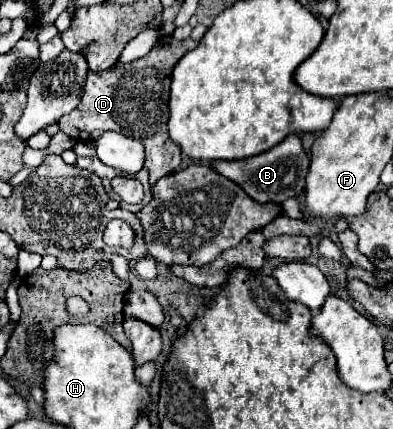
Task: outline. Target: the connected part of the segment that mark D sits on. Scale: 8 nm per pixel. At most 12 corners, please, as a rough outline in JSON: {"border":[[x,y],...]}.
{"border":[[157,42],[147,56],[89,72],[59,120],[83,142],[103,130],[141,140],[149,182],[173,174],[167,132],[175,64],[199,42]]}

